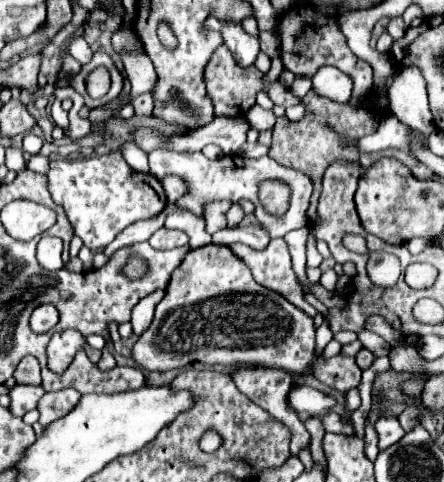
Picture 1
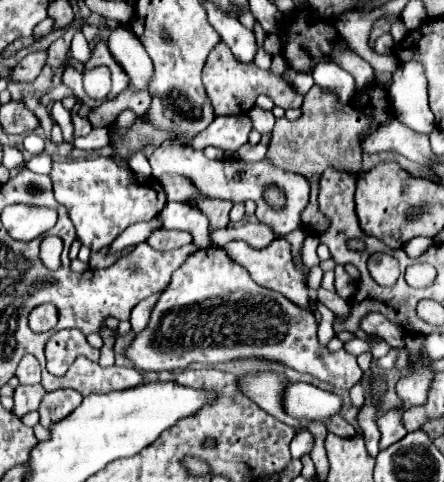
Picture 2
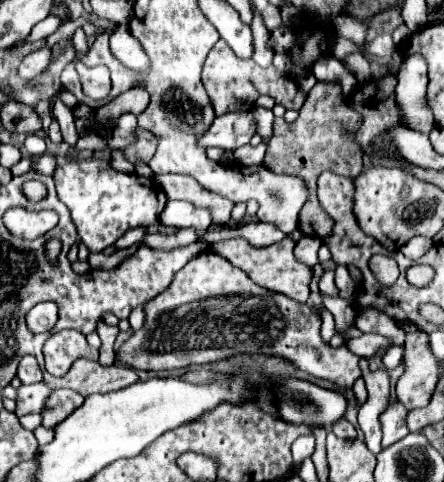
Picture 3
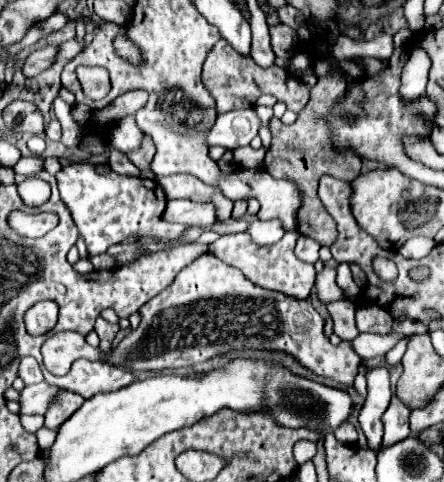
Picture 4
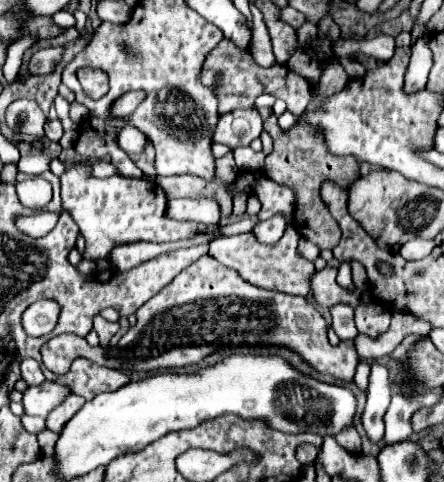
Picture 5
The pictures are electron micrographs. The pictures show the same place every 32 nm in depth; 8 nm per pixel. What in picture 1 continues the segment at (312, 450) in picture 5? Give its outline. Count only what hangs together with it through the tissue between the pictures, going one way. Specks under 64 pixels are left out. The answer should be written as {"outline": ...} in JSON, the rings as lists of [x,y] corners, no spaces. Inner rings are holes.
{"outline":[[[246,368],[246,370],[234,372],[234,382],[236,382],[238,390],[242,394],[246,394],[252,402],[256,402],[268,414],[272,414],[274,418],[278,418],[282,424],[288,424],[288,428],[292,430],[292,442],[290,442],[292,456],[298,456],[304,448],[310,446],[310,434],[308,434],[308,430],[304,428],[304,424],[300,422],[300,418],[288,408],[288,390],[292,386],[292,380],[290,380],[290,376],[284,370],[280,370],[280,368]]]}

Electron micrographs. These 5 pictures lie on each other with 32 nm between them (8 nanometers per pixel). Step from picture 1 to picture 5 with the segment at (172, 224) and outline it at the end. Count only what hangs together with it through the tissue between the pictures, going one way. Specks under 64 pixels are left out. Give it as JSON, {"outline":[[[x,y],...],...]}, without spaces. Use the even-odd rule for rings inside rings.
{"outline":[[[180,198],[168,200],[168,216],[178,220],[194,220],[204,224],[218,224],[220,210],[212,208],[210,198]]]}

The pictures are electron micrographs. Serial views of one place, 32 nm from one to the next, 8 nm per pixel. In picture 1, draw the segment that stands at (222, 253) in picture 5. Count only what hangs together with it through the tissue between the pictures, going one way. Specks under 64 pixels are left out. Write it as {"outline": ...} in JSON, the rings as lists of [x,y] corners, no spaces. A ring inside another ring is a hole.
{"outline":[[[278,238],[272,240],[268,244],[266,250],[252,250],[250,246],[242,244],[242,242],[234,242],[228,248],[232,248],[232,254],[238,260],[244,260],[244,264],[248,264],[254,280],[264,286],[270,288],[274,292],[280,292],[286,300],[290,300],[292,304],[296,304],[300,310],[304,310],[308,316],[316,316],[316,308],[312,308],[304,296],[306,290],[300,284],[298,276],[292,270],[292,262],[290,262],[290,252],[288,252],[288,244]]]}

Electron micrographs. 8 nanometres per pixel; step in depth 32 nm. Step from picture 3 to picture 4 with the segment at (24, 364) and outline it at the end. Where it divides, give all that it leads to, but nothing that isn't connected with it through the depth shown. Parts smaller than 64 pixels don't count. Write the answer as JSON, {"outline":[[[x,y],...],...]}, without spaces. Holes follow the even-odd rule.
{"outline":[[[30,356],[22,358],[22,362],[20,362],[20,378],[24,380],[24,384],[38,384],[38,382],[44,380],[42,370],[40,370],[40,366],[38,366],[38,362],[34,358],[30,358]]]}

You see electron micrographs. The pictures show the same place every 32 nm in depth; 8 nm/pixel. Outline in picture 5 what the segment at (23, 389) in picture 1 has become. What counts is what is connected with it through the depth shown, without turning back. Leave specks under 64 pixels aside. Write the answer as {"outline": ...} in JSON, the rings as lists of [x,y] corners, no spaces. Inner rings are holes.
{"outline":[[[42,382],[38,386],[28,386],[28,390],[24,392],[24,410],[30,416],[42,416],[46,418],[48,412],[52,412],[52,408],[56,408],[58,404],[62,404],[62,400],[70,394],[70,386],[66,384],[58,384],[58,382]]]}

